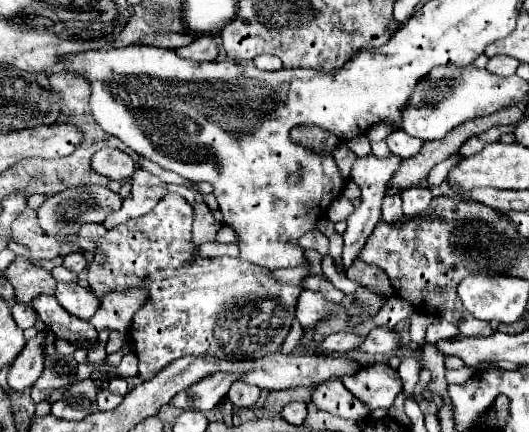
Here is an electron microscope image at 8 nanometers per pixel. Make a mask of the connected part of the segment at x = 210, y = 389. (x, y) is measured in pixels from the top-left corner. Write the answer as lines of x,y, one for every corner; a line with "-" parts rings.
225,372
211,374
211,376
195,382
187,390
179,392
177,396
173,396
173,400
169,404
175,408
181,408
181,410
197,408
201,412
207,412
207,410
215,408
223,396
227,396
229,386
235,380
239,380
239,376
235,376
235,374
225,374

